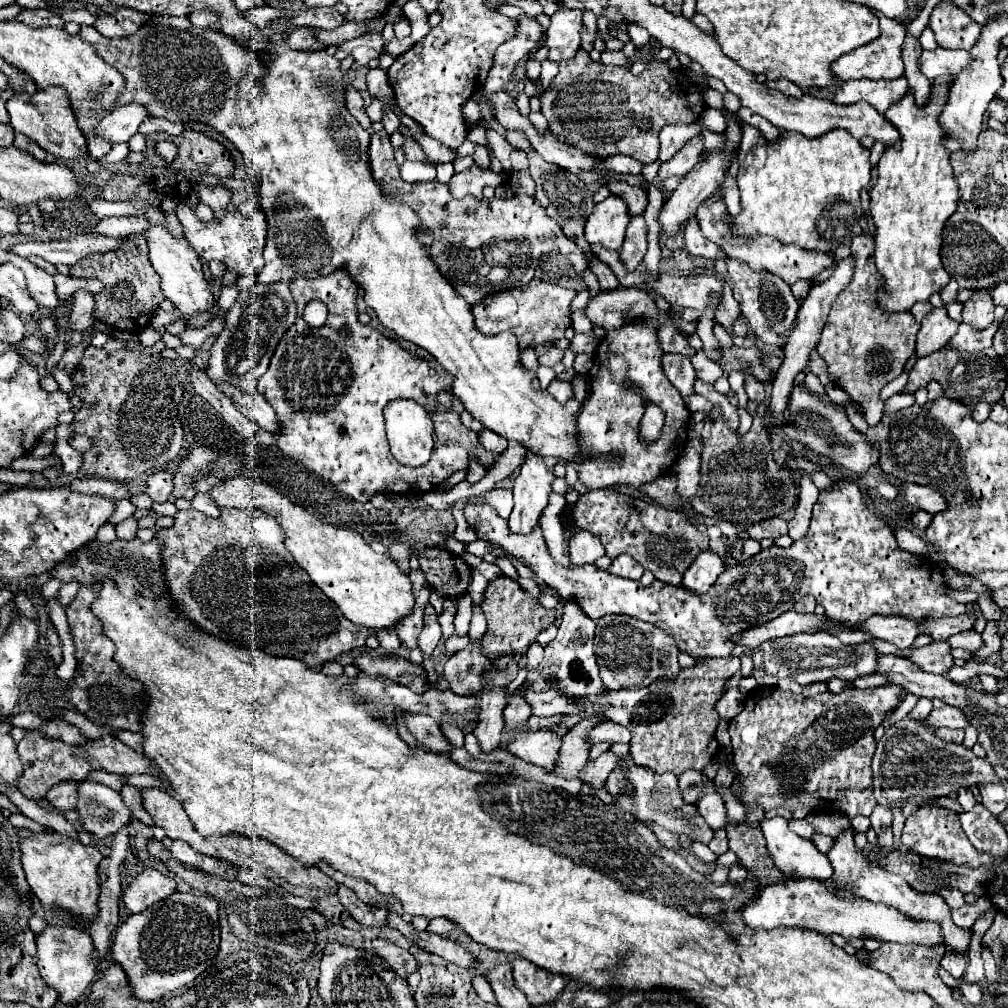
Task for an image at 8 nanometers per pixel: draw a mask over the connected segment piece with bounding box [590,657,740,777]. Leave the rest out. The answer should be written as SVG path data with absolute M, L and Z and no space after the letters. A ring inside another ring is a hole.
M704 657L696 665L680 669L680 677L672 681L656 681L644 689L608 691L604 705L590 705L590 715L602 713L606 719L630 729L630 755L636 765L648 767L654 773L670 771L676 777L688 769L702 771L718 753L714 731L720 715L716 701L724 695L728 673L736 673L738 669L740 657ZM648 751L654 755L648 755Z

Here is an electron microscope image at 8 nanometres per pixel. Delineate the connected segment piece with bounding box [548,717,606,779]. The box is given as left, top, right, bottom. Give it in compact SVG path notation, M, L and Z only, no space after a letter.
M586 719L580 721L576 727L570 727L566 733L562 733L562 745L560 745L560 761L556 761L556 769L550 769L548 775L572 779L580 769L586 765L588 759L588 749L590 745L586 743L586 733L600 721L606 719Z

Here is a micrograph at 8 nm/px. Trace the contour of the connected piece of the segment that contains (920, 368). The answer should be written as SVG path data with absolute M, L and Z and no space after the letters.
M936 351L932 355L920 357L916 361L916 365L910 369L910 377L908 383L904 387L904 393L914 393L920 387L926 387L932 379L936 379L944 393L952 399L960 399L964 405L976 405L980 401L984 403L998 403L1004 395L1006 389L1006 369L990 355L990 353L982 353L970 359L962 359L962 355L958 353L950 353L950 351Z

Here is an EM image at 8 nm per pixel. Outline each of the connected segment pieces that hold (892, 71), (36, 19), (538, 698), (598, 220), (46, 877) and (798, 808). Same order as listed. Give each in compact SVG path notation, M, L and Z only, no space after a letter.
M878 13L880 19L880 37L876 41L870 41L868 45L862 45L860 49L854 49L852 53L840 57L834 61L832 71L842 79L896 79L904 75L904 63L902 63L902 43L906 39L906 27L900 21L888 19L882 13Z
M24 9L16 15L16 21L28 25L28 27L64 27L64 19L58 13L52 11L40 11L40 9Z
M528 691L524 695L524 699L532 707L532 713L540 715L540 717L552 717L552 715L558 715L558 713L574 713L574 711L576 711L576 715L582 713L580 705L576 709L576 705L572 705L570 701L564 701L564 697L556 691L544 691L544 693Z
M610 195L602 203L598 203L594 211L590 213L586 227L584 227L586 241L590 245L598 243L606 249L618 251L624 241L628 221L630 221L630 215L628 215L628 207L624 205L624 201Z
M58 831L42 835L38 841L22 843L22 867L26 873L26 881L38 899L50 907L60 905L74 917L94 921L98 915L98 895L100 895L100 879L98 879L98 863L102 861L102 853L94 845L82 845L80 839L72 839Z
M896 685L856 689L850 687L842 693L820 693L808 699L796 699L790 691L760 689L746 697L744 709L730 721L730 739L734 753L734 767L744 775L742 803L748 807L760 805L764 809L786 807L794 819L804 819L812 811L822 813L848 813L848 817L870 815L876 807L872 795L872 769L870 759L876 751L872 733L882 723L886 711L898 705L898 695L906 689Z

